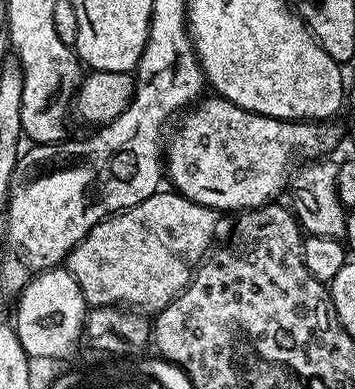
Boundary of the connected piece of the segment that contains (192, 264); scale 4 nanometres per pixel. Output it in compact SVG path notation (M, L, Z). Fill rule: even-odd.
M157 191L134 207L113 213L98 222L68 253L66 268L78 283L89 306L119 305L155 315L186 288L197 265L209 252L208 244L216 233L217 210L194 203L175 191Z

